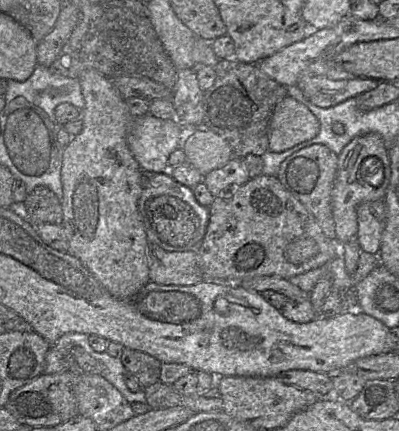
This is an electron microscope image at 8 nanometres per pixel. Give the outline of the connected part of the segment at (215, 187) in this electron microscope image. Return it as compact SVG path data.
M233 156L225 166L214 169L203 176L202 181L213 197L218 197L223 189L239 187L245 184L249 178L242 159Z

